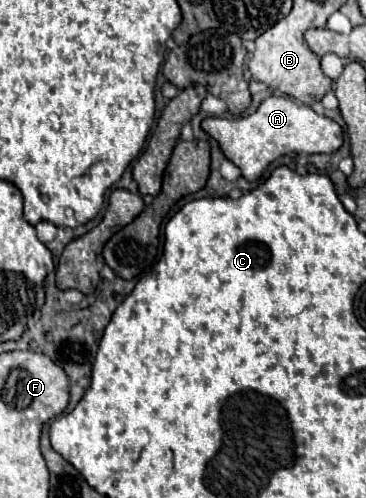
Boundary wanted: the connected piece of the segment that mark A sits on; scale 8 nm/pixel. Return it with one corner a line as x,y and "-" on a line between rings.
286,95
264,99
260,107
246,117
206,117
202,121
202,129
218,141
226,159
230,159
242,171
242,177
246,181
256,181
262,175
262,171
282,155
300,151
334,153
342,145
342,127
336,121
314,113
308,105

